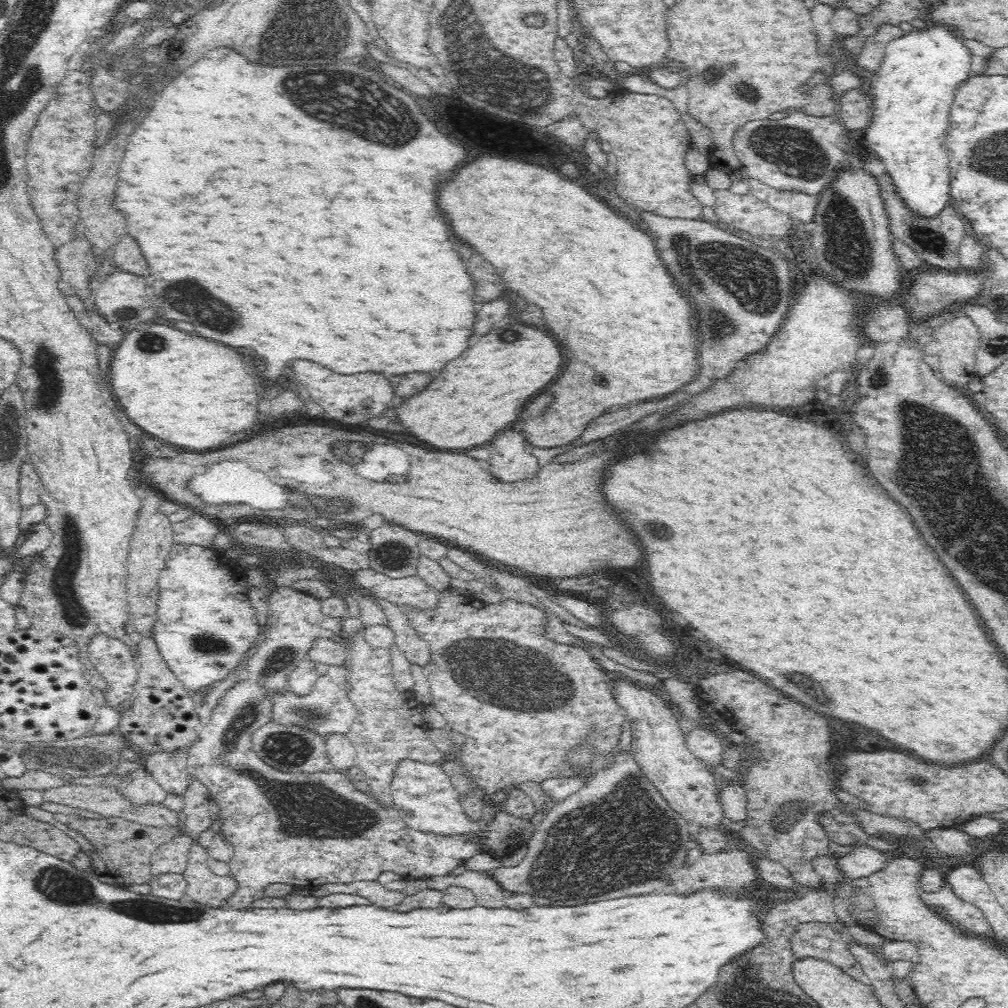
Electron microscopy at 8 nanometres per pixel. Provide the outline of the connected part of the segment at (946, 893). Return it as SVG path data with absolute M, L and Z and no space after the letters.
M942 883L940 890L921 892L922 900L928 906L938 906L940 915L950 922L961 924L962 931L983 934L989 932L989 926L984 915L976 905L970 904L958 897L950 883Z

